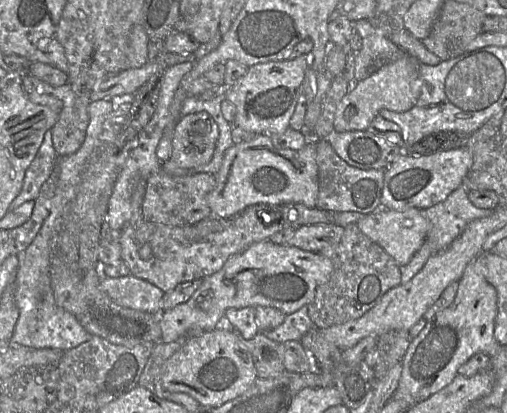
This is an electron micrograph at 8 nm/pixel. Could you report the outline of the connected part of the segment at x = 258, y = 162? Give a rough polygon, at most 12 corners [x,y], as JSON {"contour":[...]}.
{"contour":[[316,142],[233,144],[206,196],[213,216],[316,207]]}

